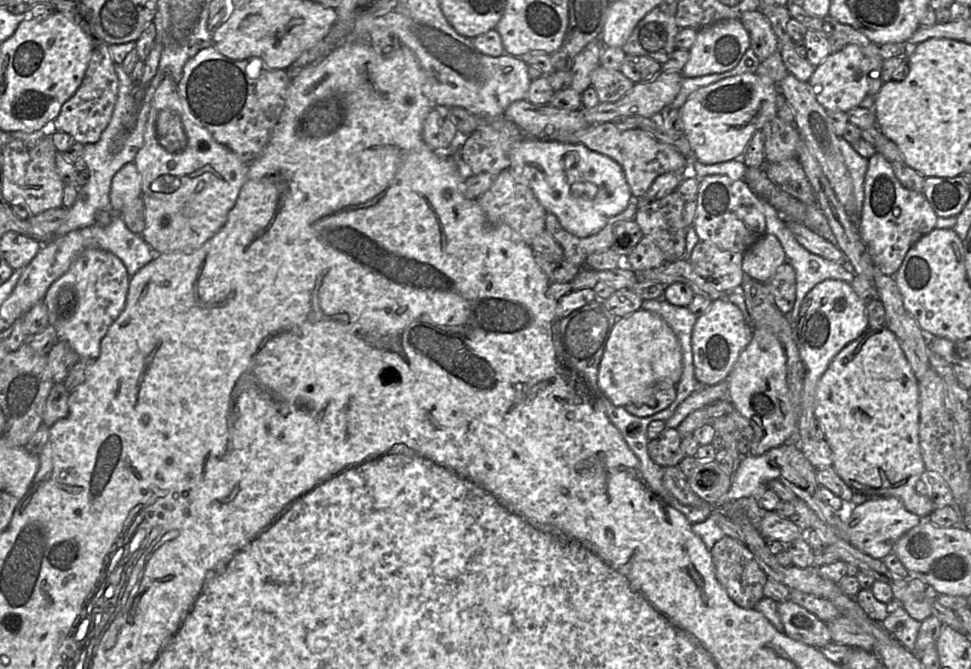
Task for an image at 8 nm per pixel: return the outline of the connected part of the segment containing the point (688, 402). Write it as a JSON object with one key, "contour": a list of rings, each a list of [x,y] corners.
{"contour":[[[727,380],[713,386],[697,383],[697,389],[680,403],[674,414],[665,421],[666,427],[676,429],[690,413],[726,398],[728,398]]]}

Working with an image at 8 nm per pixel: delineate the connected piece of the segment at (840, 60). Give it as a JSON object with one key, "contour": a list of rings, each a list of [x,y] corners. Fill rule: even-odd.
{"contour":[[[847,44],[842,50],[830,53],[820,63],[807,81],[813,88],[817,101],[826,111],[847,112],[858,107],[869,91],[869,59],[861,48]]]}

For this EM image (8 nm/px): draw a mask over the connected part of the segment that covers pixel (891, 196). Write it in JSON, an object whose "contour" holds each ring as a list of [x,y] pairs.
{"contour":[[[876,152],[868,159],[858,231],[875,266],[882,273],[894,276],[907,251],[920,237],[935,228],[937,218],[924,194],[905,188],[882,154]]]}

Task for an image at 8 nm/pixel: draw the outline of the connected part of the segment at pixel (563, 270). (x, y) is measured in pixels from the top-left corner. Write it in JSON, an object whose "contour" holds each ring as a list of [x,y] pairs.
{"contour":[[[633,199],[627,208],[621,213],[613,216],[605,225],[605,227],[597,234],[580,238],[568,231],[566,231],[560,224],[558,218],[552,214],[546,214],[545,229],[551,234],[551,236],[557,241],[557,243],[563,249],[563,259],[560,262],[551,262],[545,259],[541,254],[535,253],[535,260],[541,270],[545,273],[550,284],[553,283],[569,283],[577,274],[586,267],[586,259],[591,254],[602,252],[610,249],[613,243],[613,233],[615,226],[622,222],[635,219],[635,215],[638,209],[637,200]]]}

